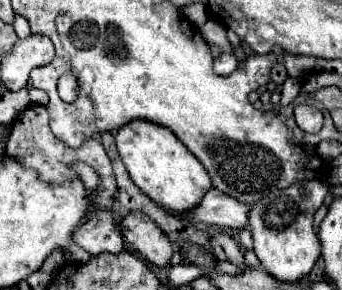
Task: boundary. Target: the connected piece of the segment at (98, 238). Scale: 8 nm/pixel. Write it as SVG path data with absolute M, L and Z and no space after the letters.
M98 208L96 212L92 212L86 224L76 228L76 232L72 234L72 240L92 256L98 256L104 252L118 254L124 250L124 240L114 222L112 208Z

